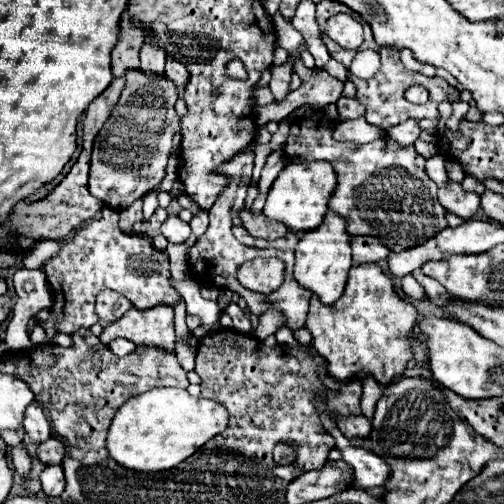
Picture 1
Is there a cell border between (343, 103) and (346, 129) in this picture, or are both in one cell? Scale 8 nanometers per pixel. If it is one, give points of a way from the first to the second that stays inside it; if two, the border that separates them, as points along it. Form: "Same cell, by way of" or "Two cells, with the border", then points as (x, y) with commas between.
Two cells, with the border (339, 118), (342, 120), (349, 120), (364, 117)

